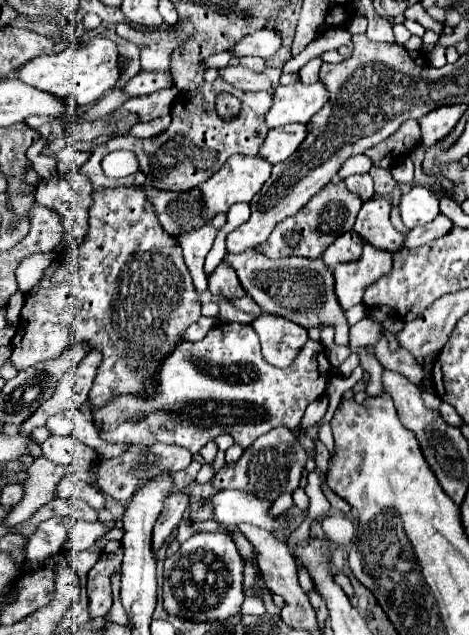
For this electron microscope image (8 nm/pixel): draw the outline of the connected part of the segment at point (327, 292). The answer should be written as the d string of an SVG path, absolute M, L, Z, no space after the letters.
M247 249L237 255L227 253L223 261L235 269L243 289L257 301L257 305L265 313L281 315L305 329L319 325L335 325L335 343L337 345L349 343L349 325L345 321L343 309L335 299L333 275L323 263L323 259L303 259L303 257L269 259L257 253L255 249Z

